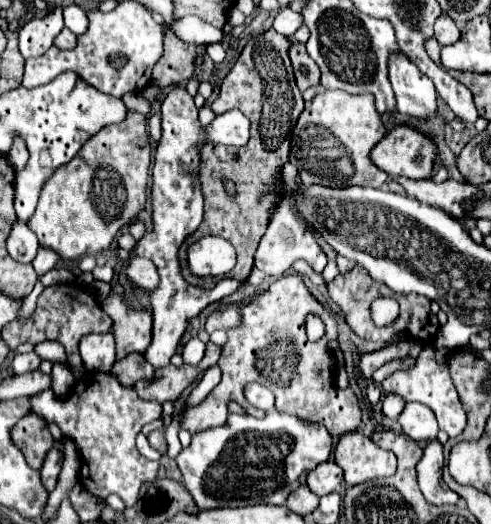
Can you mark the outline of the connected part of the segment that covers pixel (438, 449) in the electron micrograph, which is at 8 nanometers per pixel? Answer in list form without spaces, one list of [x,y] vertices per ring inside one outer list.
[[[432,440],[426,446],[426,450],[416,466],[420,490],[430,504],[436,504],[436,506],[456,504],[460,500],[460,496],[456,492],[452,492],[450,488],[442,486],[442,466],[444,466],[442,444],[438,440]]]

